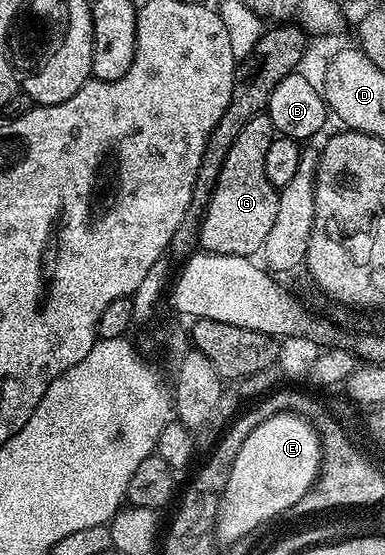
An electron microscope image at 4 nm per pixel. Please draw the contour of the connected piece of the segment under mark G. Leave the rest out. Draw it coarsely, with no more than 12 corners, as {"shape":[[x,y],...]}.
{"shape":[[265,113],[237,133],[199,225],[202,250],[262,252],[279,192]]}

